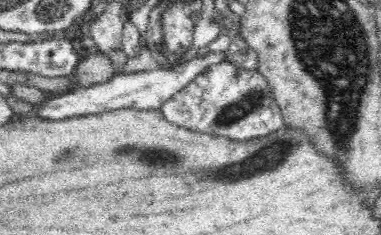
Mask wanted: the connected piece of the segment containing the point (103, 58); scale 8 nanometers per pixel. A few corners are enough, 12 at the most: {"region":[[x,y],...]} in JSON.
{"region":[[95,50],[77,64],[74,87],[109,81],[109,55]]}

